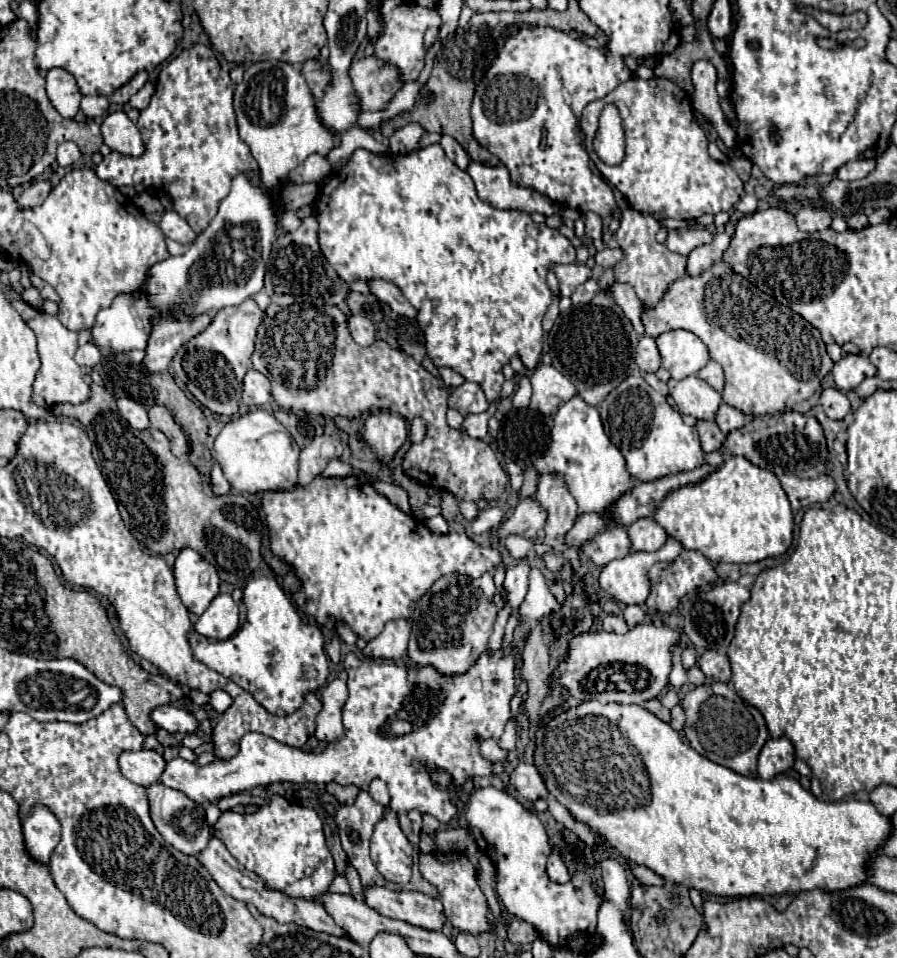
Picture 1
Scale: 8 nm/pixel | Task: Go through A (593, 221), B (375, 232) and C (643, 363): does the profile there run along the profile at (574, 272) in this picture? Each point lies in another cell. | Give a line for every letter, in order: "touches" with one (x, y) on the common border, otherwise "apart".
A: apart
B: touches (561, 264)
C: apart

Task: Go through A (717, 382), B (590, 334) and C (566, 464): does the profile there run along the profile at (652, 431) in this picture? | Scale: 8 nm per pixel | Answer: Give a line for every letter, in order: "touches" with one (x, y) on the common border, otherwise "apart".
A: apart
B: touches (614, 388)
C: touches (625, 462)

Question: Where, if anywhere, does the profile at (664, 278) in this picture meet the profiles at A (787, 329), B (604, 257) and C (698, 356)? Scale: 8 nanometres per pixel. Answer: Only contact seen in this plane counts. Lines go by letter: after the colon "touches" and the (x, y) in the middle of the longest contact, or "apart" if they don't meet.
A: touches (664, 293)
B: touches (621, 258)
C: apart

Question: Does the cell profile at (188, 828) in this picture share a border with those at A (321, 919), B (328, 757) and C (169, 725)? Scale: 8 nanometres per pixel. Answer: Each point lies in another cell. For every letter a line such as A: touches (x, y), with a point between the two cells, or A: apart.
A: touches (205, 846)
B: touches (183, 793)
C: apart

